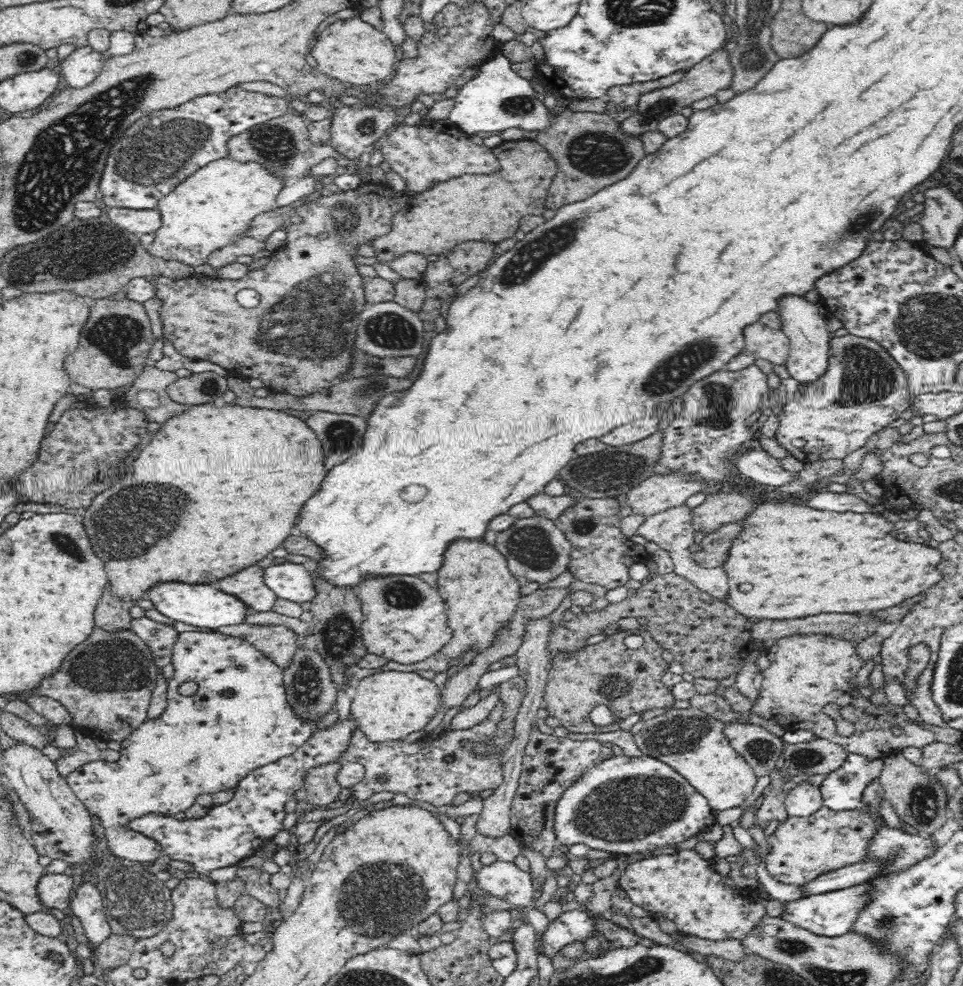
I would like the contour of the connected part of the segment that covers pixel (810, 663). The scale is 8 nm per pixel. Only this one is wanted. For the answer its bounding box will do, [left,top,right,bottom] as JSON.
[751,634,936,759]

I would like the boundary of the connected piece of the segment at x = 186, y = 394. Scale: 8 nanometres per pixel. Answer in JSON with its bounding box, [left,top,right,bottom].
[166,371,214,405]

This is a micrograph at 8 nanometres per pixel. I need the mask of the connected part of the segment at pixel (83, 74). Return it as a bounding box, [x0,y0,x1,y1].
[57,44,102,87]

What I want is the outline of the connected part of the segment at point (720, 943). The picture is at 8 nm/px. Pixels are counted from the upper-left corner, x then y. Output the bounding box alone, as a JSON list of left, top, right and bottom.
[668,932,746,961]

